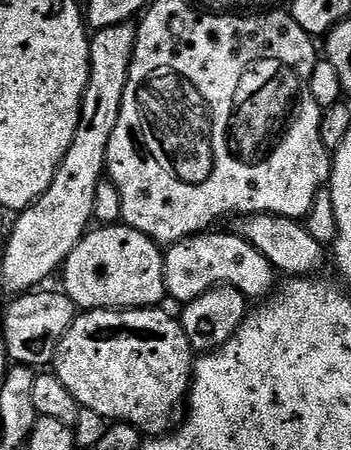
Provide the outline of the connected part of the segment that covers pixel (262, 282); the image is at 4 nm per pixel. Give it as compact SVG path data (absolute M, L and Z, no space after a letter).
M214 232L195 233L165 250L162 262L167 298L171 302L174 300L185 303L218 285L231 285L248 299L265 299L271 296L276 289L274 265L268 263L268 259L264 259L264 255L260 255L260 251L252 247L252 243L239 237L237 232Z

